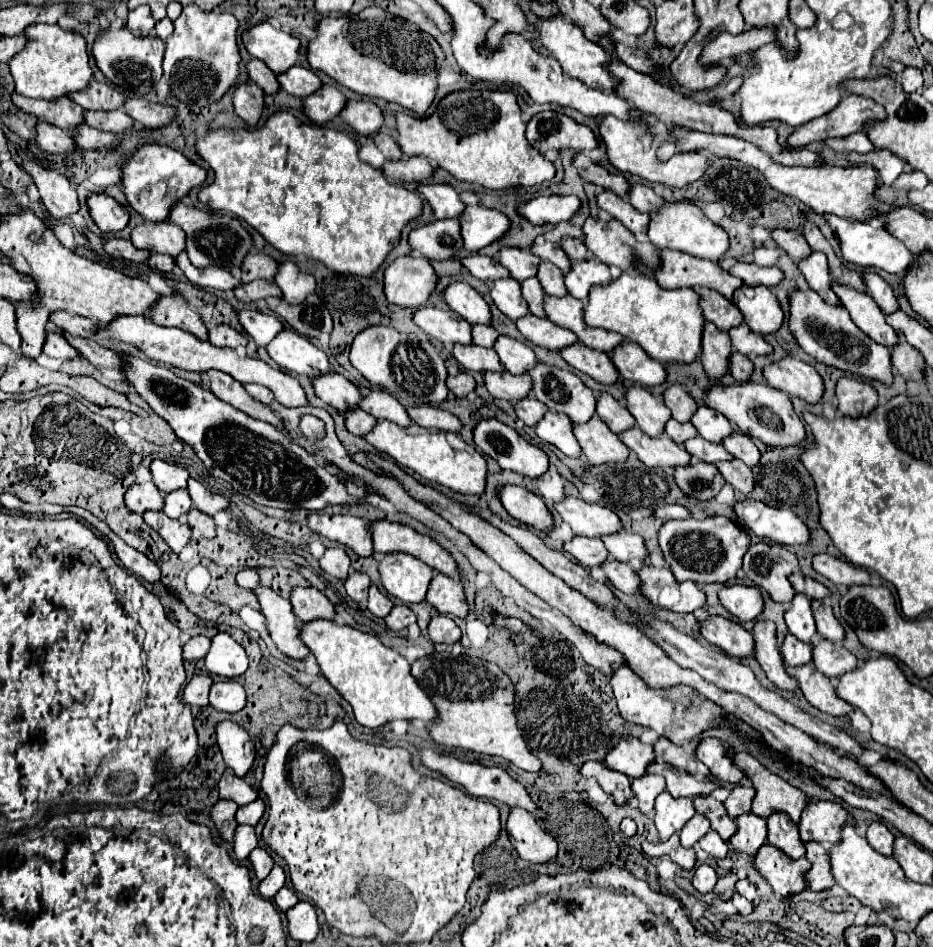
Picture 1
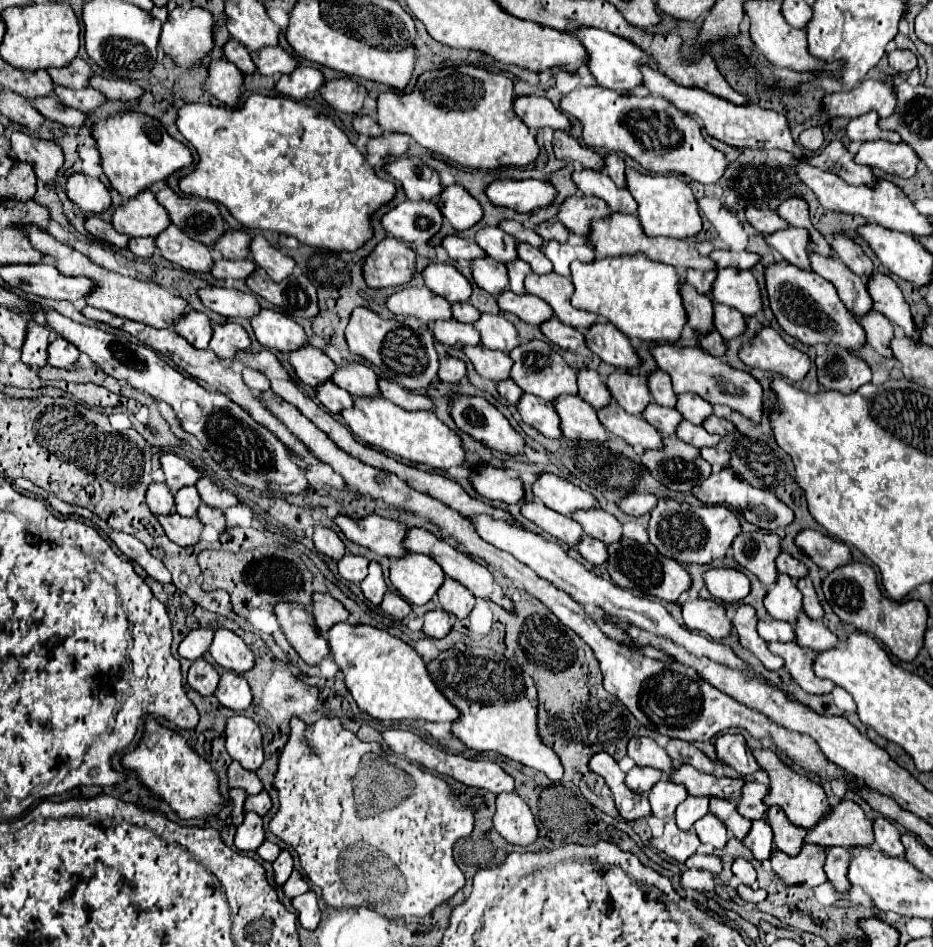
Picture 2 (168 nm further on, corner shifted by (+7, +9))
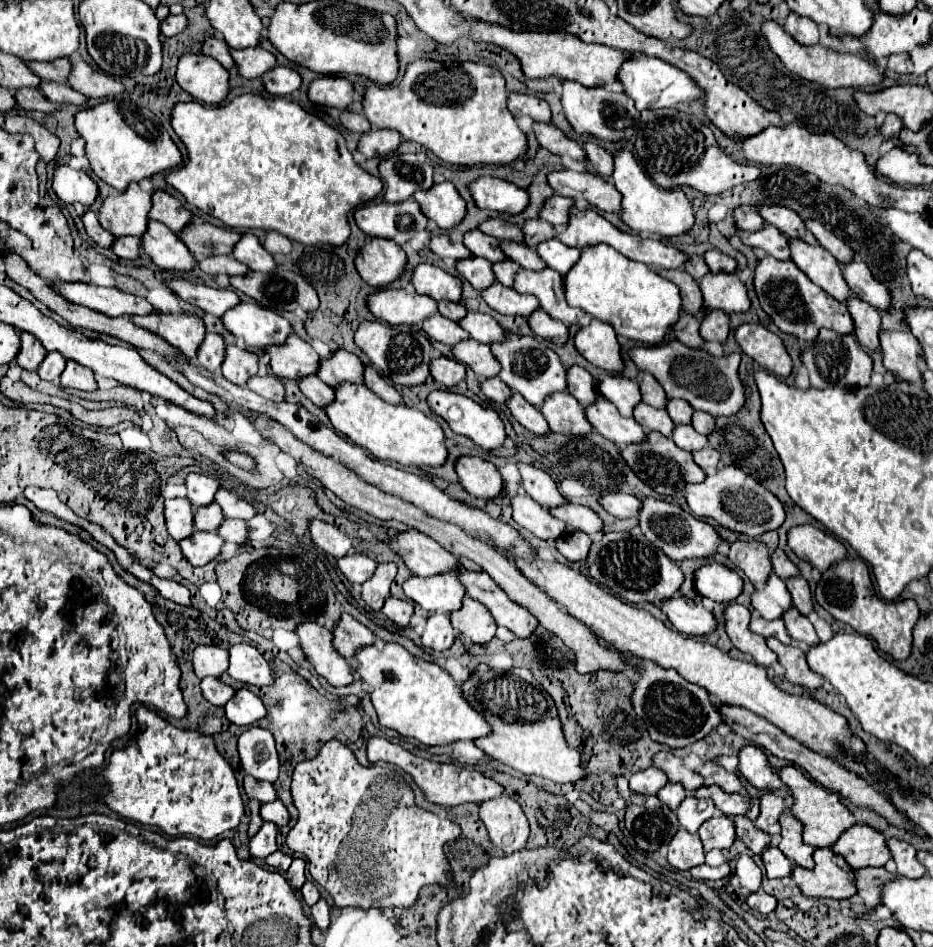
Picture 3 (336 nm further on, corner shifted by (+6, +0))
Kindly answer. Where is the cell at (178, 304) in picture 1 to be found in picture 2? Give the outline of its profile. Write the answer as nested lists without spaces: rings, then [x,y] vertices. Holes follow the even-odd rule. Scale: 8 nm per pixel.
[[[188,311],[188,315],[184,315],[184,319],[180,319],[180,323],[174,329],[192,347],[208,349],[208,343],[212,339],[212,323],[208,315],[198,313],[198,311]]]

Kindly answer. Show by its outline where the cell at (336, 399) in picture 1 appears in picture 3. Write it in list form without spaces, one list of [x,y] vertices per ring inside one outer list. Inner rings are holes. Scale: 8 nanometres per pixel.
[[[291,334],[283,346],[269,346],[265,352],[269,352],[271,370],[279,378],[299,380],[317,374],[317,366],[321,362],[317,352],[295,334]]]

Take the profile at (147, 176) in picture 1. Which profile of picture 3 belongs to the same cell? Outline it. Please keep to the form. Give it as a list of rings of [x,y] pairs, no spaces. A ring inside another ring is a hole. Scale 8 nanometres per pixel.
[[[111,98],[95,108],[81,110],[75,116],[75,126],[85,140],[85,152],[93,172],[117,192],[125,192],[131,182],[151,178],[163,170],[173,170],[183,162],[179,148],[159,120],[155,120],[153,112],[131,102]]]

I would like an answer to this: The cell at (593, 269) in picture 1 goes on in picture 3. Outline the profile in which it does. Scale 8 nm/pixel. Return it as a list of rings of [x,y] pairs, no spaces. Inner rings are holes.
[[[557,238],[553,240],[547,240],[547,242],[541,242],[537,246],[537,254],[547,262],[549,268],[557,270],[561,276],[565,276],[573,264],[579,260],[581,256],[581,250],[579,248],[571,248],[571,246],[565,246],[561,244]]]

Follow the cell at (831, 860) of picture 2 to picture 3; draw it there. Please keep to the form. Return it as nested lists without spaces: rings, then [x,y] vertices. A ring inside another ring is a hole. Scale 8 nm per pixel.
[[[857,868],[857,870],[853,870],[853,874],[855,874],[857,896],[863,898],[865,906],[869,910],[881,902],[881,898],[879,898],[881,884],[895,878],[895,874],[889,874],[885,868]]]

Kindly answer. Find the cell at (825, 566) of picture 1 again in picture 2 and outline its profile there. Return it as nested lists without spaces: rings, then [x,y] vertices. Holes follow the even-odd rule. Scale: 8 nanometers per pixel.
[[[804,529],[796,535],[796,545],[820,567],[828,573],[836,567],[850,563],[850,547],[842,541],[836,541],[820,531]]]

